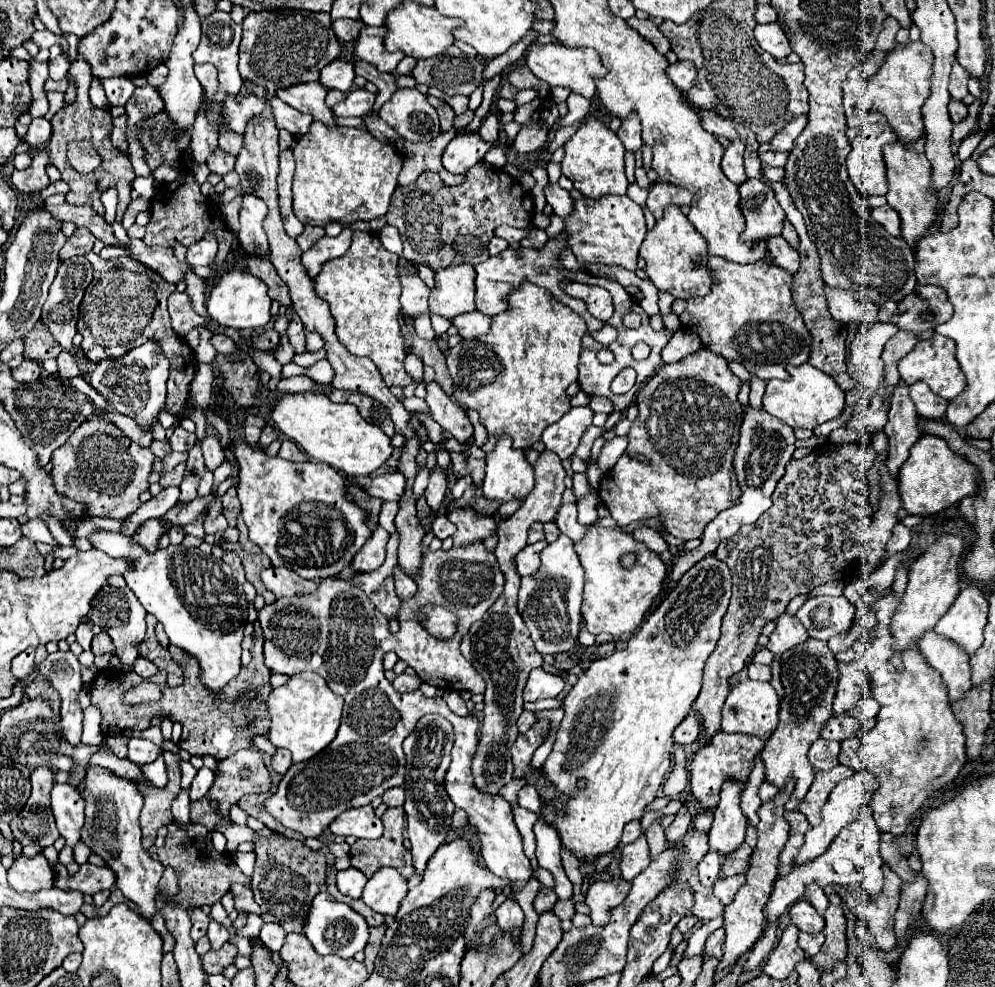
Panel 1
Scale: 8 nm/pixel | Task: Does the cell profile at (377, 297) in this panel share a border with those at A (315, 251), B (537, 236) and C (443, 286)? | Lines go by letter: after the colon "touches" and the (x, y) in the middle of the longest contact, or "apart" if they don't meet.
A: touches (335, 257)
B: apart
C: apart

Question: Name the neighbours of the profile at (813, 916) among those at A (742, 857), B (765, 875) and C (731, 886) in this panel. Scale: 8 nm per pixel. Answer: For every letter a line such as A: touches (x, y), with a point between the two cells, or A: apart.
A: apart
B: apart
C: apart

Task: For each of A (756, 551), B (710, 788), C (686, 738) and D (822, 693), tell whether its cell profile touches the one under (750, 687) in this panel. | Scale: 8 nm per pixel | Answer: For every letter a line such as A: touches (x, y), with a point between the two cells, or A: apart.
A: touches (723, 704)
B: touches (744, 733)
C: apart
D: touches (777, 723)

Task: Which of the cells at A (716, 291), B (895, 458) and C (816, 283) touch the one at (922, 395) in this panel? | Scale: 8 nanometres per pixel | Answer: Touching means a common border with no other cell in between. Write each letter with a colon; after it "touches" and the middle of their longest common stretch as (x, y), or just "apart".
A: apart
B: touches (913, 403)
C: apart

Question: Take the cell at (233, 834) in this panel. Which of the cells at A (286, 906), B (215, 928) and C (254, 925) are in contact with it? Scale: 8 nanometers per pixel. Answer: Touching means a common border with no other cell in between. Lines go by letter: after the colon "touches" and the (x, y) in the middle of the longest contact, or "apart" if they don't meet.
A: touches (264, 836)
B: apart
C: apart

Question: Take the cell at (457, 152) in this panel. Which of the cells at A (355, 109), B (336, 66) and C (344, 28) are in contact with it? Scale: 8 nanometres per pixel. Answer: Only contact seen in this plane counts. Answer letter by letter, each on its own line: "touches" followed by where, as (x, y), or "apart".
A: apart
B: apart
C: apart

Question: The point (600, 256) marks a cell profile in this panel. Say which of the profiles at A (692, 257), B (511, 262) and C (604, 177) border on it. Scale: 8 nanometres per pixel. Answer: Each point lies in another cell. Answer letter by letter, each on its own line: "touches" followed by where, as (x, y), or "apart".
A: touches (641, 243)
B: touches (567, 238)
C: touches (604, 196)

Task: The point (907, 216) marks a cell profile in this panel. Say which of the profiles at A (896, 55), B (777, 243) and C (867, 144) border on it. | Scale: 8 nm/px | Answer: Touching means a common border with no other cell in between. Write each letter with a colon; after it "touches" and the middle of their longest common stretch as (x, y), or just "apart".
A: touches (912, 142)
B: apart
C: touches (885, 164)

